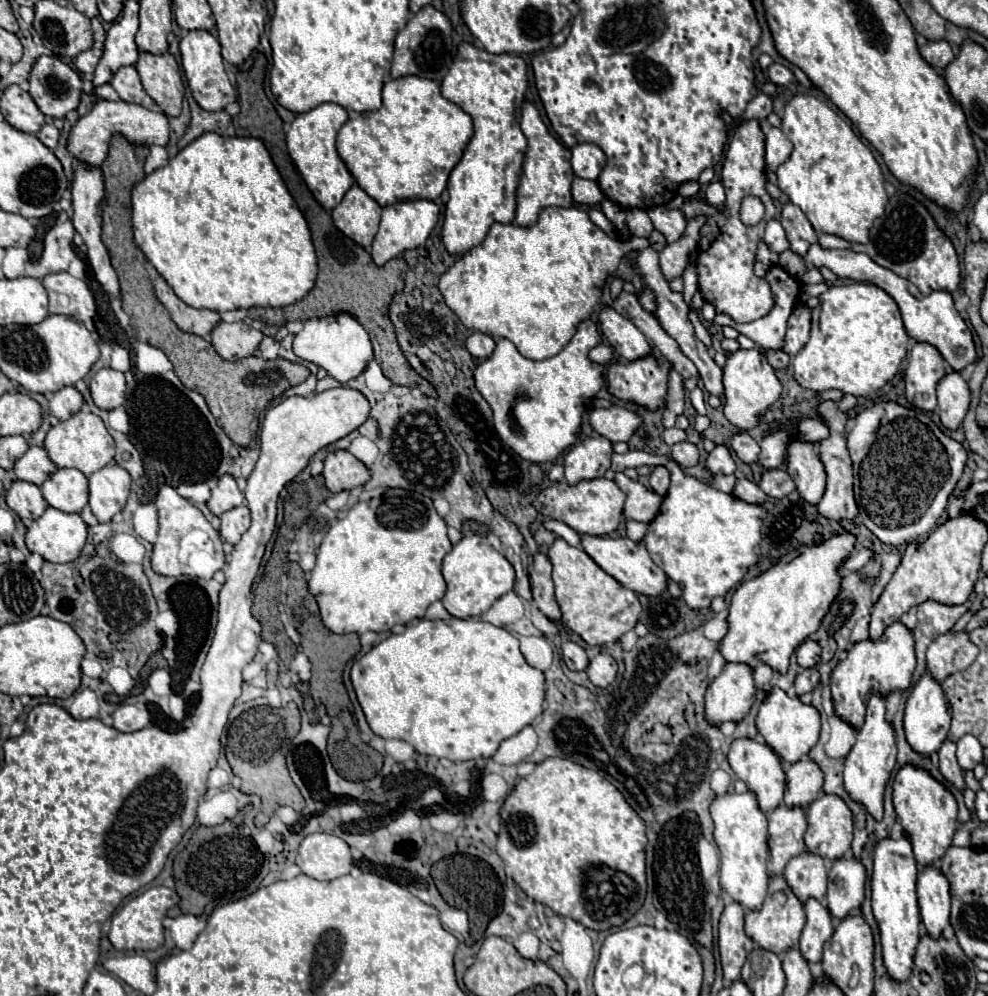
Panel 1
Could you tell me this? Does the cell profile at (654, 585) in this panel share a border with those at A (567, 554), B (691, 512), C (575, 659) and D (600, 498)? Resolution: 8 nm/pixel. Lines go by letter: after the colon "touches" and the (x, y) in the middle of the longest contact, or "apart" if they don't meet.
A: touches (607, 572)
B: touches (653, 560)
C: apart
D: touches (596, 535)

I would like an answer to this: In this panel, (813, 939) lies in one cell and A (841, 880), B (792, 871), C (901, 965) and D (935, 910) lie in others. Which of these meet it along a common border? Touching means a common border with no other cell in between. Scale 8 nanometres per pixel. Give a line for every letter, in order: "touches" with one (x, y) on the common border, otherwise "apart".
A: touches (829, 912)
B: touches (815, 899)
C: apart
D: apart

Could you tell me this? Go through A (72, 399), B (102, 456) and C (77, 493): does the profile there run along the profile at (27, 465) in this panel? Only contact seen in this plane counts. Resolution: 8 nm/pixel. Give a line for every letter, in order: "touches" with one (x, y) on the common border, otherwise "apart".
A: apart
B: touches (50, 458)
C: touches (49, 476)

